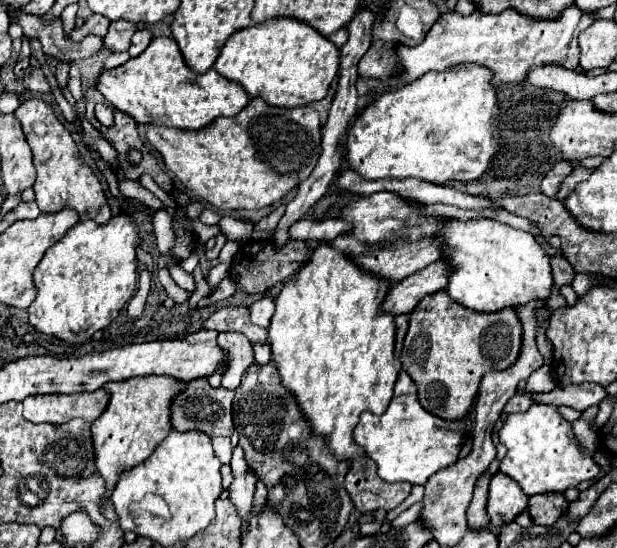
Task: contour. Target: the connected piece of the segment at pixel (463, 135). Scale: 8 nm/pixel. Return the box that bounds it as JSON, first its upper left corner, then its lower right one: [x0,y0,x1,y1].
[345,64,499,184]

